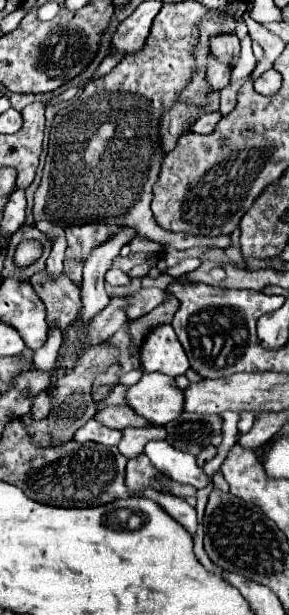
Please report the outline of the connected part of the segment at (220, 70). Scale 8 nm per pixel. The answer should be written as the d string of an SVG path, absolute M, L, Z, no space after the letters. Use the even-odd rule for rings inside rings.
M212 55L208 59L208 85L214 89L214 91L220 91L228 85L230 81L230 67L224 65L224 63L218 63Z

